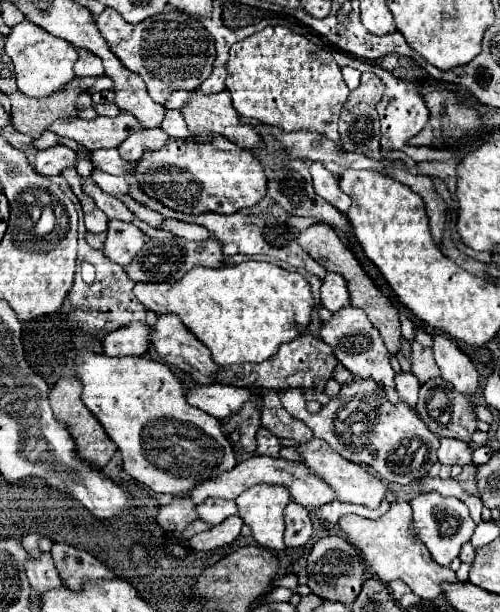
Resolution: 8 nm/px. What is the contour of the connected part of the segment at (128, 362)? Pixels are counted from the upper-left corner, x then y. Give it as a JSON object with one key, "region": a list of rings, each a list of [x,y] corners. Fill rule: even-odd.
{"region":[[[85,352],[75,358],[75,376],[79,376],[83,384],[83,402],[95,414],[95,418],[103,424],[107,436],[117,444],[123,454],[125,472],[141,484],[147,484],[153,492],[165,494],[181,494],[193,490],[197,484],[215,478],[223,472],[235,468],[237,460],[233,454],[233,446],[223,434],[221,422],[211,414],[191,406],[187,402],[187,390],[183,382],[171,372],[171,368],[163,362],[147,360],[143,356],[125,356],[111,358],[105,354]]]}

